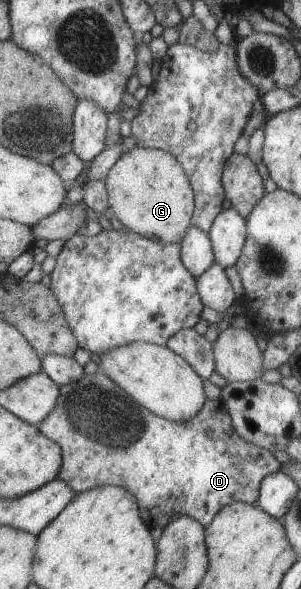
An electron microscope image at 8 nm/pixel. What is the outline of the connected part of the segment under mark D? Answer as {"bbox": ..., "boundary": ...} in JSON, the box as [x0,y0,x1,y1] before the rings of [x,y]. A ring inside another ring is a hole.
{"bbox":[37,371,281,530],"boundary":[[[102,371],[96,372],[96,375],[84,375],[76,383],[62,386],[56,407],[37,429],[62,449],[63,463],[57,479],[68,483],[76,494],[96,486],[124,488],[134,495],[140,518],[150,530],[154,527],[164,529],[173,520],[183,516],[198,521],[206,528],[212,523],[216,513],[230,503],[257,504],[264,477],[281,470],[281,464],[270,451],[246,443],[236,433],[228,409],[221,399],[207,399],[202,410],[197,415],[192,415],[192,419],[188,421],[171,421],[150,413],[146,407],[140,407],[140,403]]]}

